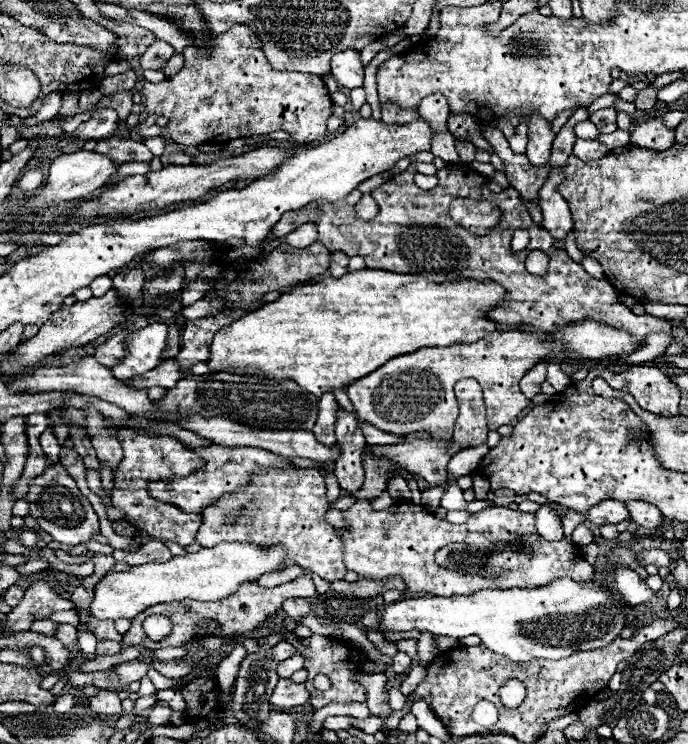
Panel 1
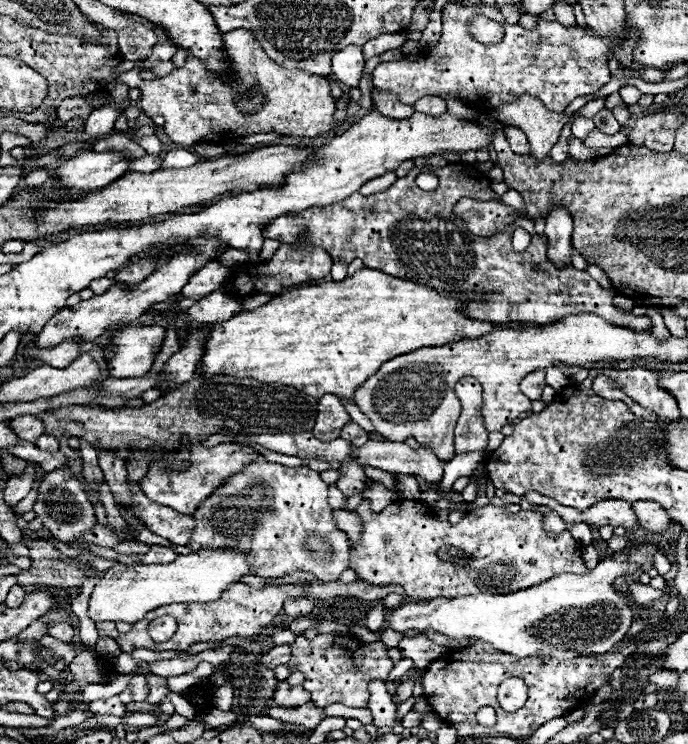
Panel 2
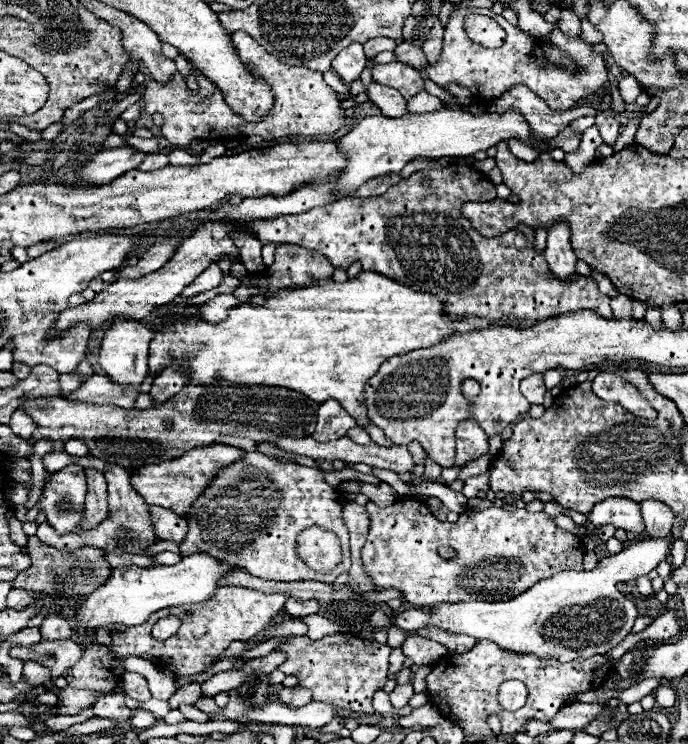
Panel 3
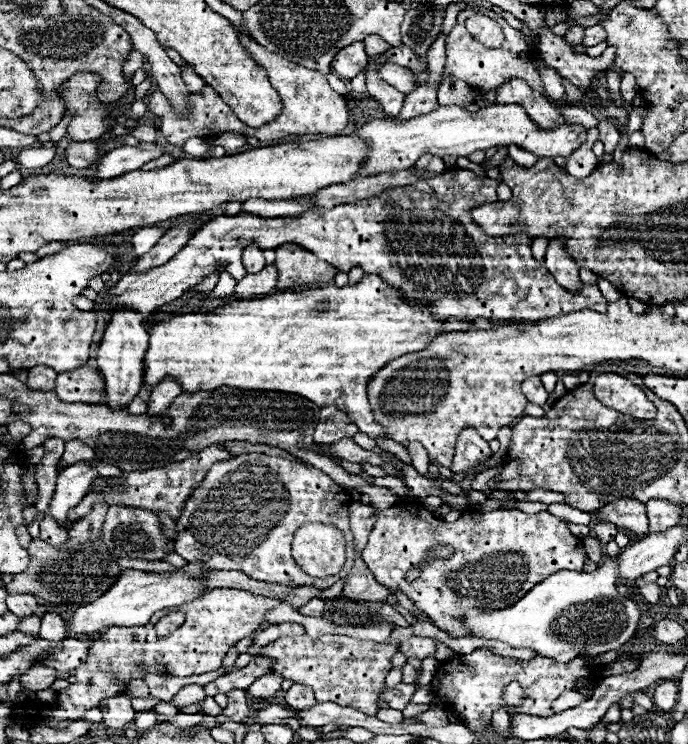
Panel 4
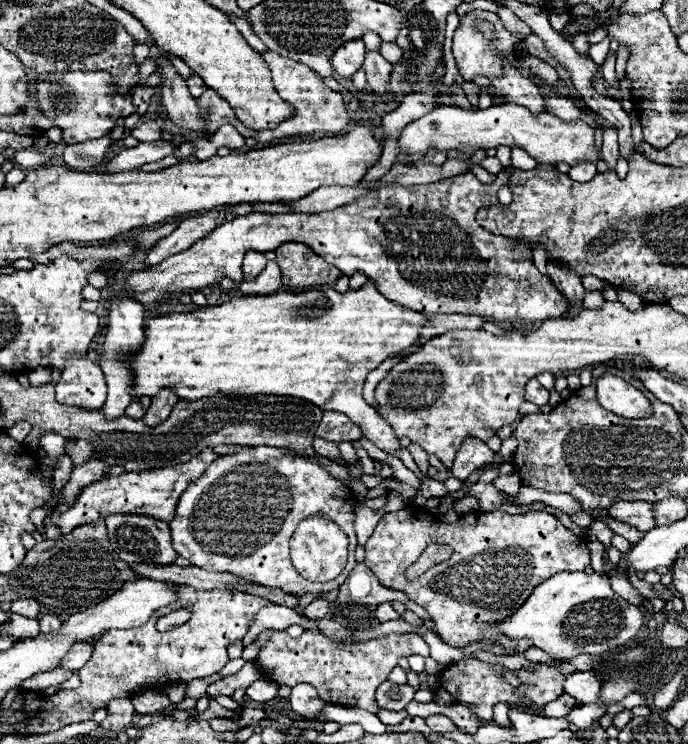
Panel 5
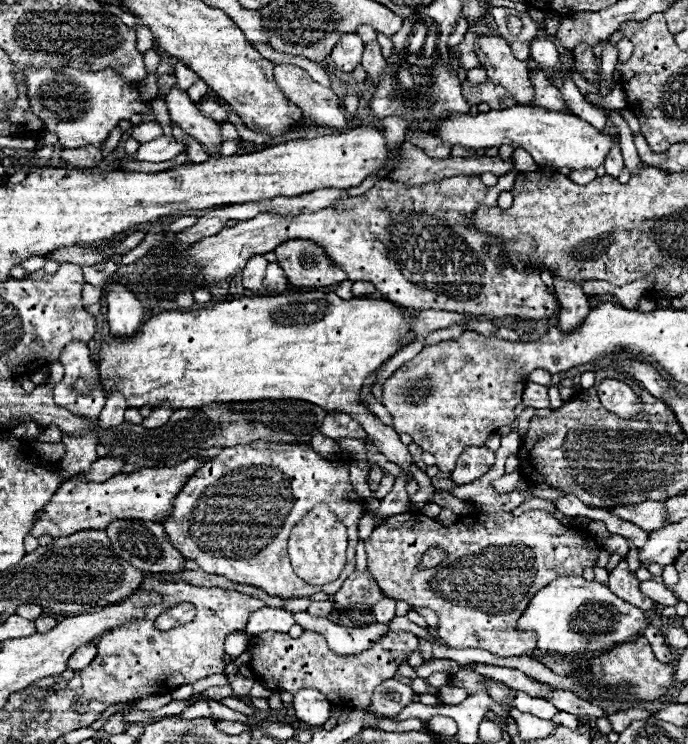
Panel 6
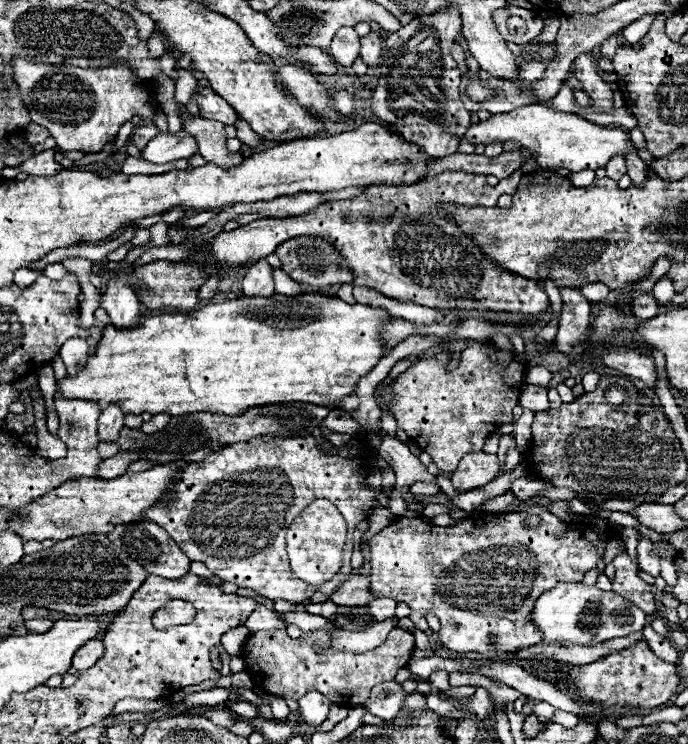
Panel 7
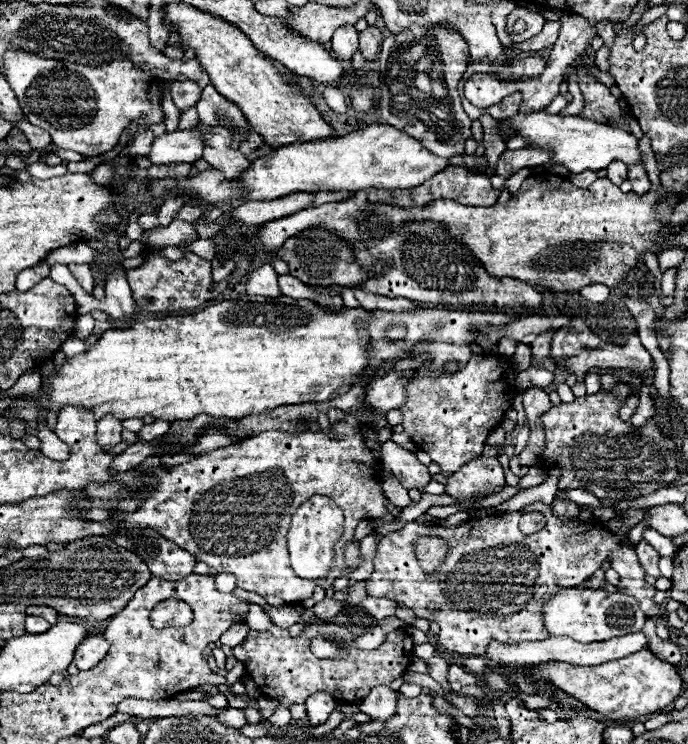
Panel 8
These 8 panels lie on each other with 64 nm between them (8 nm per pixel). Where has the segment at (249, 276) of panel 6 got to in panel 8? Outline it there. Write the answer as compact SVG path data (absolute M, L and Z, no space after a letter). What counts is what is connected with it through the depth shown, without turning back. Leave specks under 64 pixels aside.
M270 264L260 266L254 270L246 282L246 294L250 296L266 296L266 298L278 298L280 286L278 286L278 274Z

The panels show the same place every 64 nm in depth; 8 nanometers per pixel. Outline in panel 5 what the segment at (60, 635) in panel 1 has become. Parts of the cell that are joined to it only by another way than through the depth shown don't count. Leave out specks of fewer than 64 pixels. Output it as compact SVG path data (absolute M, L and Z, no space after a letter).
M54 614L42 616L42 618L40 618L40 632L42 632L42 634L48 634L48 632L52 632L52 630L58 630L60 624L62 624L62 622L60 622Z

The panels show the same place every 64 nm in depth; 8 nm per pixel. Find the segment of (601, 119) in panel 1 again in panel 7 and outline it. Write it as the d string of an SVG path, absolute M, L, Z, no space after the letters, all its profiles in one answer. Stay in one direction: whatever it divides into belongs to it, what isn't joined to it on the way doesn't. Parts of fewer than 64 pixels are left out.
M614 156L614 158L606 164L606 174L608 174L608 178L612 178L612 180L618 182L618 180L626 174L626 162L624 162L624 158Z

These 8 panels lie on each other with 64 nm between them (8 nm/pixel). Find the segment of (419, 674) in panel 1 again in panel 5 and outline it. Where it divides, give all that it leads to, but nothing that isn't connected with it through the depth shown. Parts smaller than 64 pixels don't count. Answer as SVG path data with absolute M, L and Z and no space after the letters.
M386 680L376 690L376 704L378 704L380 710L400 712L412 700L414 700L414 688L408 686L408 684L396 684L396 682Z

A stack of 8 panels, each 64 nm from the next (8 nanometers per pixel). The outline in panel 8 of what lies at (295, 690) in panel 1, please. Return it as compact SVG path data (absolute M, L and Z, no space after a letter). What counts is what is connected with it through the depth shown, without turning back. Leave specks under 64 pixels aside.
M316 692L306 700L306 710L308 710L308 720L312 726L320 726L328 720L332 710L336 708L336 698L326 694L326 692Z

